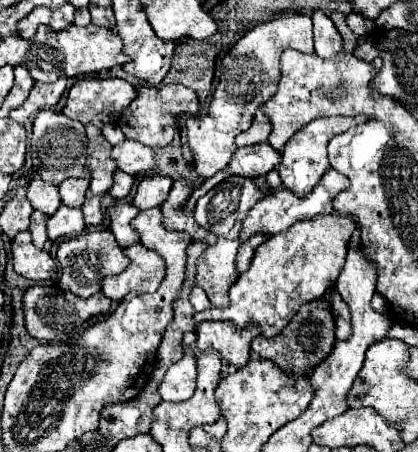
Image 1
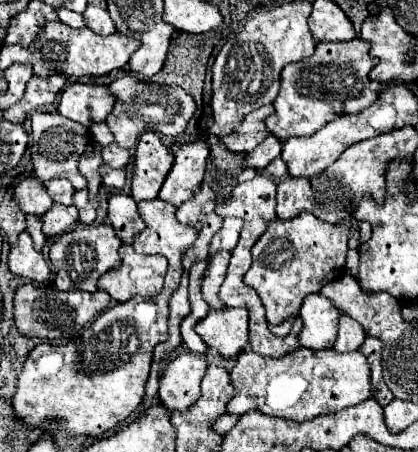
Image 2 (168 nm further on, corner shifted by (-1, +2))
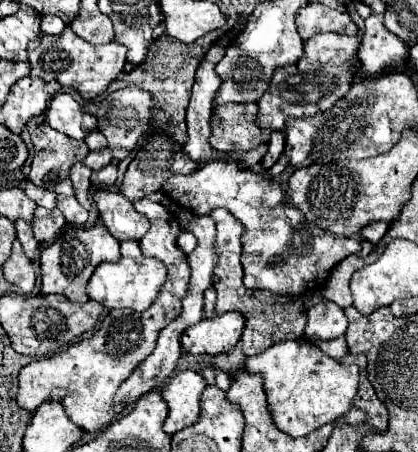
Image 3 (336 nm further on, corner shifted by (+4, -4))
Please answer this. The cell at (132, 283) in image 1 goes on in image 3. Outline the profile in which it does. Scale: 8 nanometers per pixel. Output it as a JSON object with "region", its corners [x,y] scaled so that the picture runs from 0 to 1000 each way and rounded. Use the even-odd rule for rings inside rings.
{"region":[[[309,531],[309,535],[289,535],[285,580],[275,584],[251,580],[251,584],[237,584],[237,593],[227,593],[208,633],[208,650],[218,664],[256,681],[313,681],[323,690],[342,690],[366,673],[380,637],[395,624],[395,611],[400,611],[395,588],[371,571],[347,571],[333,553],[333,540]]]}

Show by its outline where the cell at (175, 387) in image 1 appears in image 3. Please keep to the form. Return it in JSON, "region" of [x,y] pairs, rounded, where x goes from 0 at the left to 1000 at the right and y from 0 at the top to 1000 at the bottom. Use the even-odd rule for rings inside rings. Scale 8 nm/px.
{"region":[[[438,819],[409,832],[404,845],[385,858],[385,876],[404,898],[404,920],[390,938],[390,951],[400,960],[467,938],[467,929],[476,925],[476,876],[486,858],[486,832],[462,819]]]}

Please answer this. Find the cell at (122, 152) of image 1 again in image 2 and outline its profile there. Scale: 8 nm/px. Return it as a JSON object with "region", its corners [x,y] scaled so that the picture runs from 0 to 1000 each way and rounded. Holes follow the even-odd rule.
{"region":[[[258,319],[244,327],[244,354],[263,372],[301,372],[301,363],[311,358],[311,332],[297,332],[278,319]]]}

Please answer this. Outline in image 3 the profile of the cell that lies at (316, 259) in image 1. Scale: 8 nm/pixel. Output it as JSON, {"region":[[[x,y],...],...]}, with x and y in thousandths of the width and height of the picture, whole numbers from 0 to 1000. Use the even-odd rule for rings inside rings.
{"region":[[[524,350],[486,363],[457,385],[414,389],[400,398],[400,407],[390,407],[390,425],[414,447],[486,478],[510,460],[533,456],[586,500],[577,580],[586,602],[581,628],[591,637],[644,642],[667,655],[682,650],[711,659],[739,642],[773,637],[773,619],[782,619],[792,593],[835,562],[864,553],[859,531],[773,513],[754,496],[734,491],[715,465],[672,451],[667,425],[677,420],[663,398],[639,394],[639,385],[615,385],[577,372],[553,350]]]}

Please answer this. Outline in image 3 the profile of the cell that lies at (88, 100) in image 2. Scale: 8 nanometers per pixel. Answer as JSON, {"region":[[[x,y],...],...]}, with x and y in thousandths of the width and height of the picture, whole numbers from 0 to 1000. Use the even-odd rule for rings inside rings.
{"region":[[[141,204],[112,243],[112,274],[170,305],[199,310],[213,288],[232,279],[222,252],[199,248],[194,230],[160,204]]]}

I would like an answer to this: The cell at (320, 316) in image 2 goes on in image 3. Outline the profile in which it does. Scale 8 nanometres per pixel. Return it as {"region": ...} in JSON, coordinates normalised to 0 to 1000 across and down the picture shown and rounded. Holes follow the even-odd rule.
{"region":[[[773,664],[768,673],[734,686],[734,721],[725,735],[725,752],[749,761],[754,752],[782,757],[801,752],[806,743],[821,743],[830,730],[830,699],[821,686],[787,664]]]}

